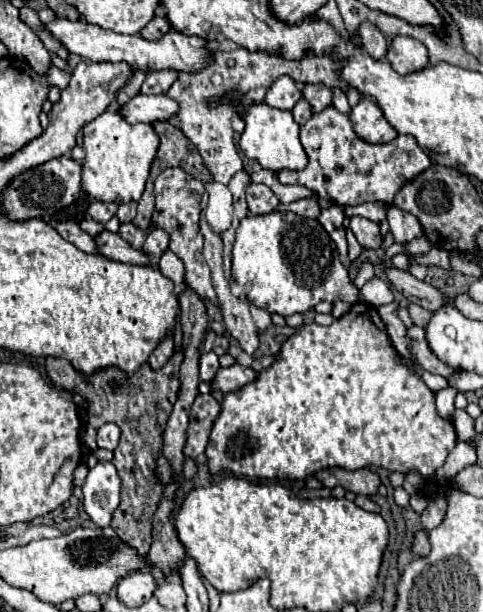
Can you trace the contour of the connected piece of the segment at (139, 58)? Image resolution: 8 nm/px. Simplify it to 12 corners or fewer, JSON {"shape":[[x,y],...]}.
{"shape":[[56,17],[42,25],[68,53],[134,69],[198,71],[204,39],[162,41]]}

